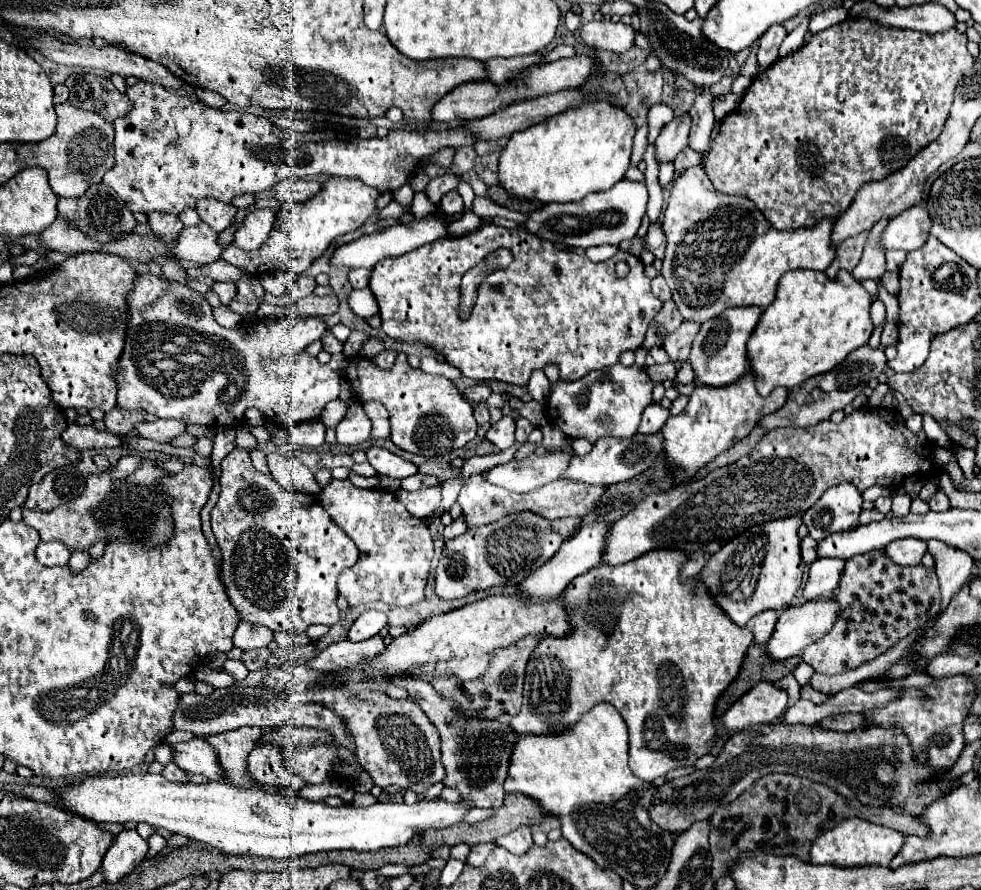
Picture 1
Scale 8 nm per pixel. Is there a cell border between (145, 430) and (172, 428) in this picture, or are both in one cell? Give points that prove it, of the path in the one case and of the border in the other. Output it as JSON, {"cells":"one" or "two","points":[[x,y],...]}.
{"cells":"one","points":[[153,435]]}

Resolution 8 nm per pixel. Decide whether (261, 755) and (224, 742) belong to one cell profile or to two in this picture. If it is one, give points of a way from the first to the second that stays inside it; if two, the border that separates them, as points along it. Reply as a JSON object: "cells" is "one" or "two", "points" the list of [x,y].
{"cells":"two","points":[[256,786],[255,780],[252,780],[248,772],[248,758],[255,745],[264,739]]}

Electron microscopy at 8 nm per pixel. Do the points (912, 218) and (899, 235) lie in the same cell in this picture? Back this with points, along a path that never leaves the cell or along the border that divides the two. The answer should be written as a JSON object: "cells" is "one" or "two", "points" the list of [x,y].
{"cells":"one","points":[[908,227]]}

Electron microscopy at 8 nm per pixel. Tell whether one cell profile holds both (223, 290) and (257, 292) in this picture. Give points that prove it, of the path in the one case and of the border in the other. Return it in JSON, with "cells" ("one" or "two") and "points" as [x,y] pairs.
{"cells":"two","points":[[228,305],[233,300],[233,297],[235,297],[235,295],[237,294],[236,284]]}

